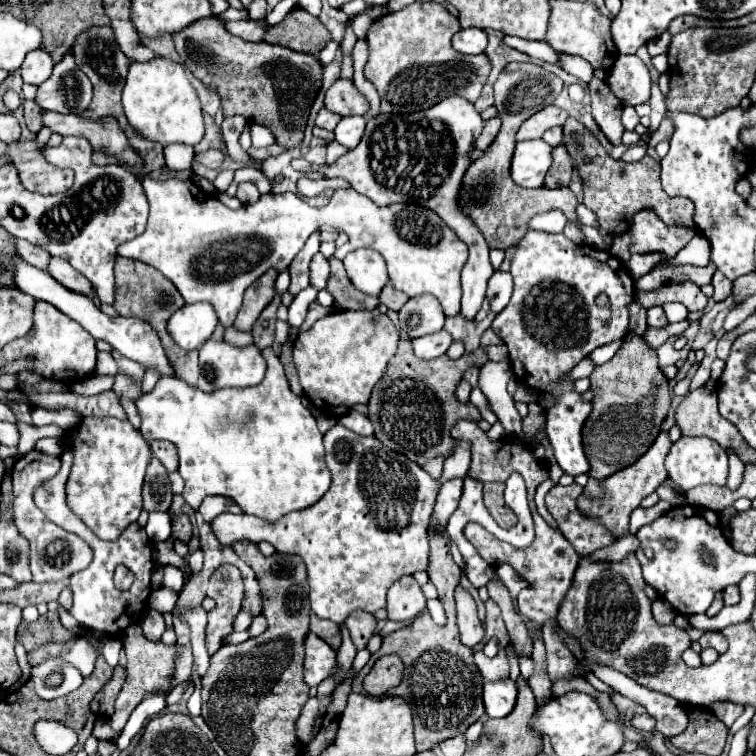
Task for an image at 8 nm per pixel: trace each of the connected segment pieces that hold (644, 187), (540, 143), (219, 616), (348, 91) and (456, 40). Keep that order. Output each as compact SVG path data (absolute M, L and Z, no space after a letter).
M568 118L564 124L564 146L574 162L574 168L580 170L582 186L584 186L584 206L590 208L596 216L600 226L610 232L612 236L622 234L624 230L630 230L632 216L644 208L656 210L656 214L666 224L678 224L678 226L692 226L692 200L684 197L668 198L660 184L660 162L650 158L648 154L640 162L618 162L614 160L602 144L596 140L596 136L576 118Z
M544 140L516 142L516 152L512 158L512 180L522 188L544 186L544 176L552 166L552 146Z
M230 564L220 566L210 578L208 596L216 602L216 608L208 612L206 626L206 648L212 656L234 632L234 618L242 608L244 584L240 578L240 570Z
M340 78L326 92L326 108L340 116L364 116L368 112L368 102L364 102L364 96L356 90L350 80Z
M460 30L452 38L452 46L462 54L482 54L486 50L486 32L484 30Z

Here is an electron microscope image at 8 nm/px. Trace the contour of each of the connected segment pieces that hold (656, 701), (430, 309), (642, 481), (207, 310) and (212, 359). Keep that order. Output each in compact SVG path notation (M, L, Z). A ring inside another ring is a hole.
M592 666L592 672L602 682L616 688L622 696L628 696L630 700L636 700L638 704L642 704L646 708L646 712L652 718L656 718L654 731L662 732L666 738L672 738L686 730L688 714L680 702L676 704L676 698L672 698L664 692L644 688L638 682L634 682L632 678L626 678L624 674L616 672L608 666Z
M430 294L410 298L400 310L400 326L410 338L420 338L442 330L444 320L446 316L440 310L440 302L436 302Z
M660 432L660 436L656 438L656 442L650 446L650 450L648 450L636 464L632 464L632 466L628 466L628 468L624 468L624 470L618 470L616 474L612 474L610 478L606 478L606 480L600 482L600 486L602 486L602 490L604 490L604 496L602 496L602 498L594 498L594 496L590 498L588 494L582 494L582 496L578 498L580 510L586 512L588 516L598 518L600 522L606 522L606 526L608 526L616 536L628 532L628 520L630 520L632 510L636 510L636 508L640 506L640 502L642 502L648 494L652 494L652 492L668 478L666 468L664 468L664 458L666 458L668 450L670 450L668 434L666 434L666 432Z
M210 302L186 304L168 320L168 332L184 350L200 348L216 330L218 316Z
M208 340L200 348L200 378L198 378L198 388L204 392L214 392L220 388L232 388L232 386L256 386L262 382L266 374L266 360L262 356L262 350L256 348L254 344L238 348L232 346L224 340L214 342Z

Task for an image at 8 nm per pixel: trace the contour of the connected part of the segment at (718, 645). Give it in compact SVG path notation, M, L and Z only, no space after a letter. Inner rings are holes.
M710 632L710 634L704 634L698 642L700 642L702 648L712 646L718 654L724 654L724 652L728 650L728 642L726 642L726 638L722 636L722 632Z

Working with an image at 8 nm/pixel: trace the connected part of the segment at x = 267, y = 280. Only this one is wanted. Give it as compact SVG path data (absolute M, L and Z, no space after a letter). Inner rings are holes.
M270 268L266 274L262 274L260 280L256 280L244 294L244 304L240 308L240 314L234 322L234 326L238 330L250 330L256 322L256 318L260 316L260 312L264 310L264 306L270 304L270 300L276 296L274 290L274 282L278 278L278 270Z

